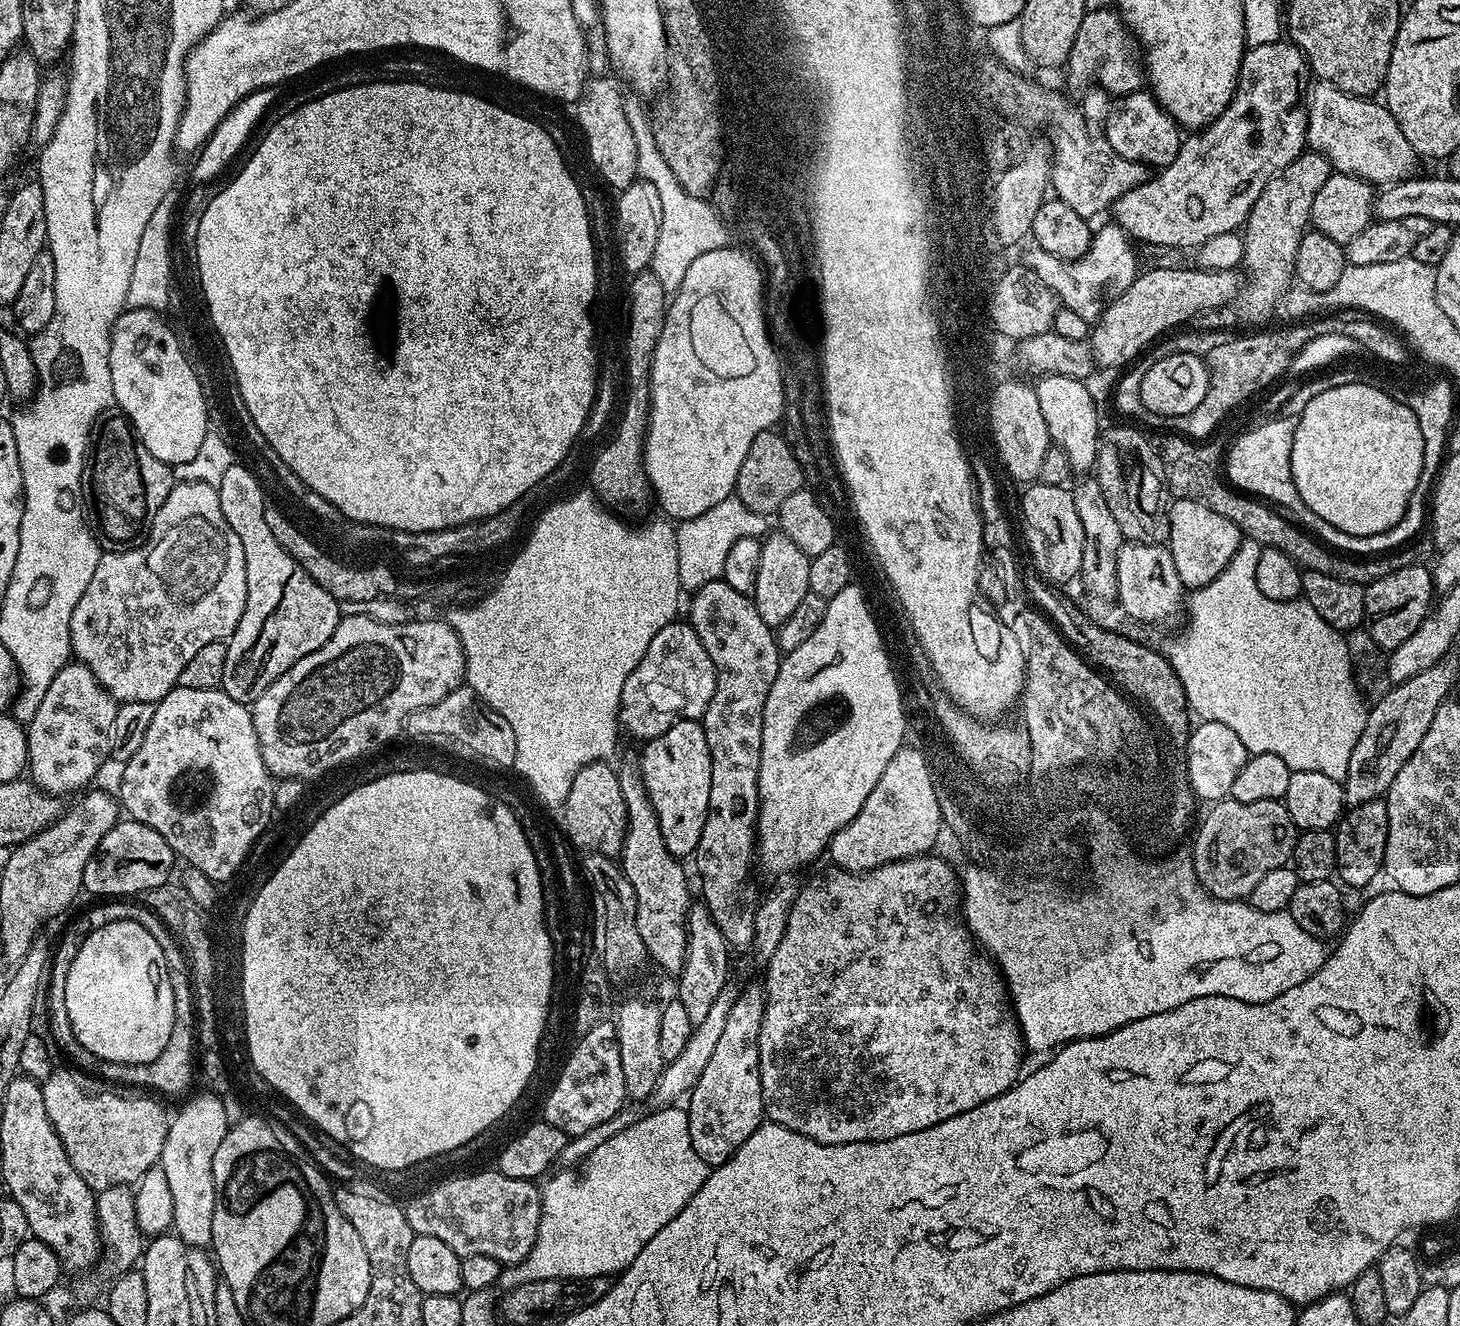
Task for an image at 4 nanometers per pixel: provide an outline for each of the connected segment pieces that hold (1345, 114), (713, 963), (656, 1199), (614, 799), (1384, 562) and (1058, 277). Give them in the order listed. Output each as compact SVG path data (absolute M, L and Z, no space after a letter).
M1317 79L1306 96L1306 144L1311 151L1327 158L1337 173L1357 176L1373 186L1387 186L1409 179L1418 157L1414 146L1406 142L1402 126L1394 122L1394 114L1383 103L1376 102L1367 96L1351 96L1338 90L1338 86Z
M693 903L689 907L684 925L688 931L688 937L686 938L686 958L682 970L678 973L678 980L680 980L678 998L682 1006L686 1006L693 1022L699 1022L702 1018L706 1018L718 994L730 982L730 976L728 976L730 949L724 941L719 926L713 922L711 914L708 913L707 904Z
M660 1106L649 1116L641 1115L634 1126L622 1130L622 1134L614 1134L614 1138L602 1142L590 1158L572 1168L561 1167L559 1171L553 1171L543 1181L538 1234L530 1254L522 1263L501 1271L500 1284L505 1289L531 1280L579 1282L595 1276L615 1277L628 1268L630 1262L642 1254L642 1246L646 1246L646 1242L650 1242L650 1238L654 1238L654 1234L658 1234L658 1230L662 1230L662 1226L673 1220L682 1206L698 1194L702 1182L706 1182L710 1165L690 1142L687 1111L680 1106Z
M595 760L574 776L570 785L570 794L566 794L566 802L562 809L564 824L563 835L573 845L588 848L589 853L600 852L604 856L619 857L624 849L624 835L628 832L626 804L622 798L620 773L615 767L611 768L604 760Z
M1180 434L1171 435L1162 437L1160 444L1158 440L1160 470L1167 491L1181 500L1193 500L1210 506L1214 514L1230 518L1230 522L1238 526L1241 537L1258 542L1261 548L1273 548L1286 554L1286 558L1290 558L1292 563L1304 572L1330 574L1330 578L1338 578L1342 582L1367 586L1378 578L1386 578L1386 574L1394 574L1394 570L1402 570L1417 563L1418 556L1415 556L1408 546L1387 554L1376 554L1371 558L1349 558L1347 555L1337 554L1329 545L1309 534L1299 523L1293 522L1275 507L1233 488L1222 475L1222 448L1220 452L1218 445L1208 444L1212 442L1197 442Z
M1108 222L1104 229L1097 231L1092 238L1090 250L1082 254L1077 260L1063 260L1046 250L1035 246L1029 247L1026 252L1027 267L1032 268L1042 278L1042 282L1056 295L1057 301L1063 307L1074 310L1089 322L1100 319L1108 303L1118 298L1134 282L1138 274L1136 268L1136 252L1133 241L1115 224Z

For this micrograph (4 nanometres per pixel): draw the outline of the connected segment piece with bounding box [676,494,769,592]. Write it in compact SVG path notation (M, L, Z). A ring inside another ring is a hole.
M734 494L723 499L705 514L681 521L676 528L678 538L678 570L681 589L693 592L706 582L721 579L726 557L739 538L760 538L767 533L769 521L760 512L752 511Z

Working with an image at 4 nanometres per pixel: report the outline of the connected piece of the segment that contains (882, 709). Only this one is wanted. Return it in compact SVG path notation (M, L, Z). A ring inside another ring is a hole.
M859 583L848 584L834 598L830 598L826 606L825 617L818 623L814 634L802 642L797 649L787 653L781 659L778 678L774 678L774 686L770 686L770 694L766 694L766 710L762 714L762 750L760 751L760 765L758 766L758 794L760 805L756 815L756 855L755 859L769 872L769 877L775 878L788 873L799 873L799 868L815 862L819 856L825 855L829 842L842 830L842 826L849 824L862 810L862 802L870 798L870 790L882 778L886 765L898 750L905 747L906 723L903 716L904 707L900 697L900 687L892 680L892 672L888 672L888 660L884 660L884 652L880 652L880 640L876 640L876 629L879 627L877 618L872 617L872 608L864 597L864 592Z

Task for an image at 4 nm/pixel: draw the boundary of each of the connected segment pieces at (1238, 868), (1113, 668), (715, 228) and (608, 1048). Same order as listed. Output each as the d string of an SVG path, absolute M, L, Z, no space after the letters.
M1279 800L1215 801L1199 821L1195 843L1195 869L1200 885L1219 900L1244 900L1270 874L1291 861L1298 829Z
M1067 599L1054 610L1062 616L1062 622L1054 625L1055 631L1064 635L1069 640L1065 641L1079 655L1103 673L1121 693L1134 699L1144 696L1144 700L1152 704L1150 708L1156 708L1156 712L1160 712L1160 720L1164 720L1164 724L1172 728L1172 736L1176 736L1176 740L1188 740L1194 720L1190 715L1186 690L1182 686L1182 678L1178 678L1174 666L1163 651L1156 649L1155 652L1150 645L1143 644L1132 636L1123 636L1112 628L1103 628L1096 620L1087 620L1086 617L1080 616L1079 610Z
M636 96L627 97L624 102L624 110L639 155L636 167L637 177L649 181L658 193L660 222L658 241L650 270L658 278L664 292L674 294L696 258L709 253L710 250L720 249L727 245L727 225L709 201L703 197L687 194L686 190L682 189L678 178L674 176L674 172L667 165L666 158L662 156L662 152L658 148L654 124L651 124L647 112L639 100L641 99Z
M606 1024L596 1028L588 1039L577 1048L576 1055L568 1064L567 1072L555 1088L554 1102L544 1116L545 1123L562 1130L570 1138L586 1134L593 1126L614 1118L620 1108L625 1107L624 1079L622 1078L622 1058L618 1054L618 1034L616 1028Z

